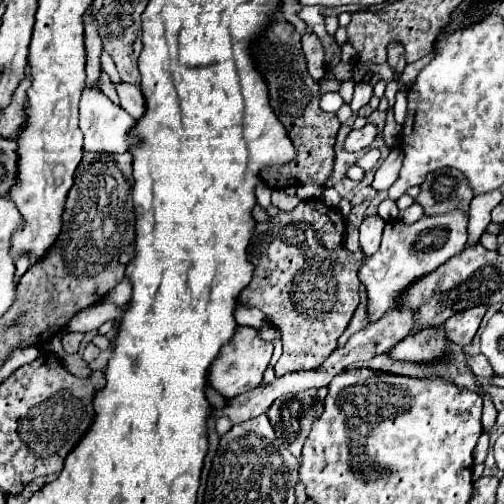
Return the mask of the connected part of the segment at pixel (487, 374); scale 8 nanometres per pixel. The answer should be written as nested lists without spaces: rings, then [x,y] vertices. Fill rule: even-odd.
[[[485,355],[469,357],[469,359],[467,359],[467,365],[473,369],[473,373],[475,373],[477,377],[483,377],[483,379],[495,377],[495,371],[493,371],[493,367],[489,365],[489,361],[485,359]]]

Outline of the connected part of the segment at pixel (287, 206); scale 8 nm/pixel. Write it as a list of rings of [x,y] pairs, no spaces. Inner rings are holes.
[[[273,189],[271,205],[275,205],[279,211],[291,211],[299,203],[299,197],[287,195],[283,189]]]

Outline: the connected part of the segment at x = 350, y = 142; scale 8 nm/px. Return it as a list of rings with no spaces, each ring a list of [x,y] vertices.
[[[369,123],[363,129],[353,129],[347,135],[347,139],[343,143],[343,149],[345,151],[351,151],[351,153],[357,153],[357,151],[369,147],[373,143],[375,135],[377,135],[377,127],[375,125],[369,125]]]

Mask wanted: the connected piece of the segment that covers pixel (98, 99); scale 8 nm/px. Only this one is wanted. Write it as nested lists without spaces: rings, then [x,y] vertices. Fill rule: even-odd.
[[[85,87],[79,103],[79,127],[85,135],[85,145],[83,145],[85,151],[125,153],[133,143],[137,143],[137,139],[129,137],[129,131],[135,127],[135,121],[131,119],[131,115],[125,109],[113,105],[101,91],[93,91],[89,87]]]

